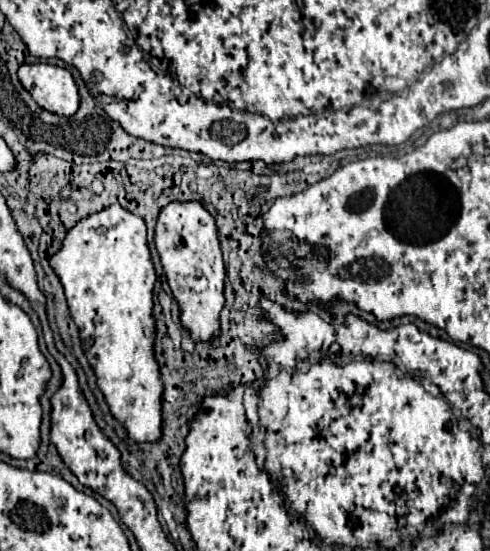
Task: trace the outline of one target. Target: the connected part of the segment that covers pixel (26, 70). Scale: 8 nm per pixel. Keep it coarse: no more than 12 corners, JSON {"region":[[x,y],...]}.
{"region":[[21,64],[17,76],[33,100],[73,116],[79,92],[67,68]]}

